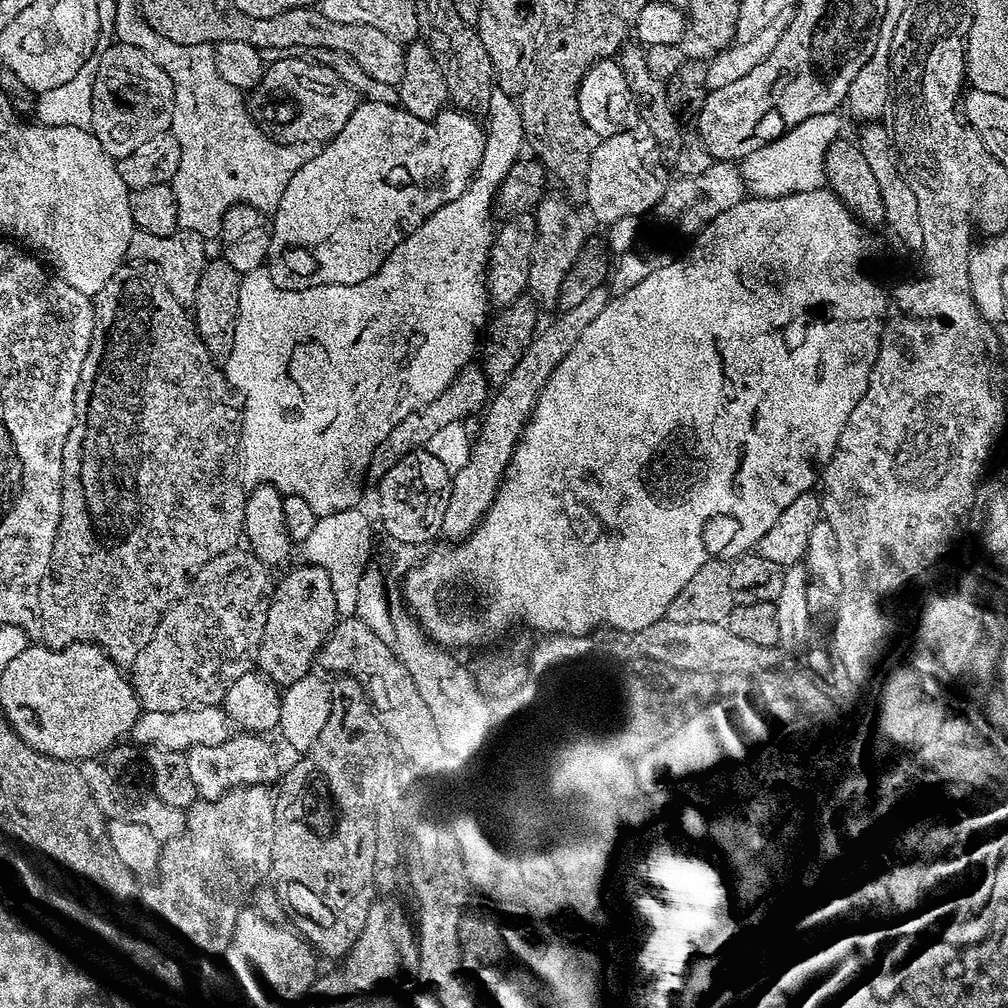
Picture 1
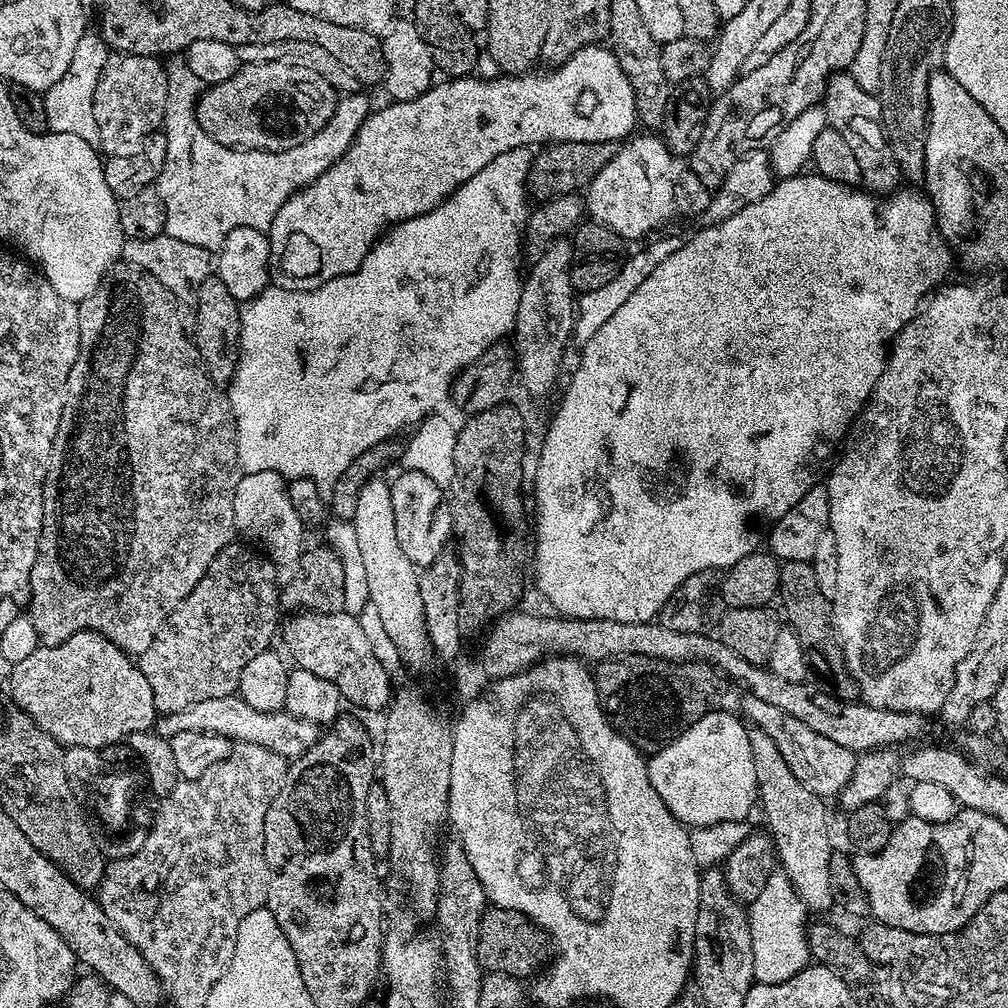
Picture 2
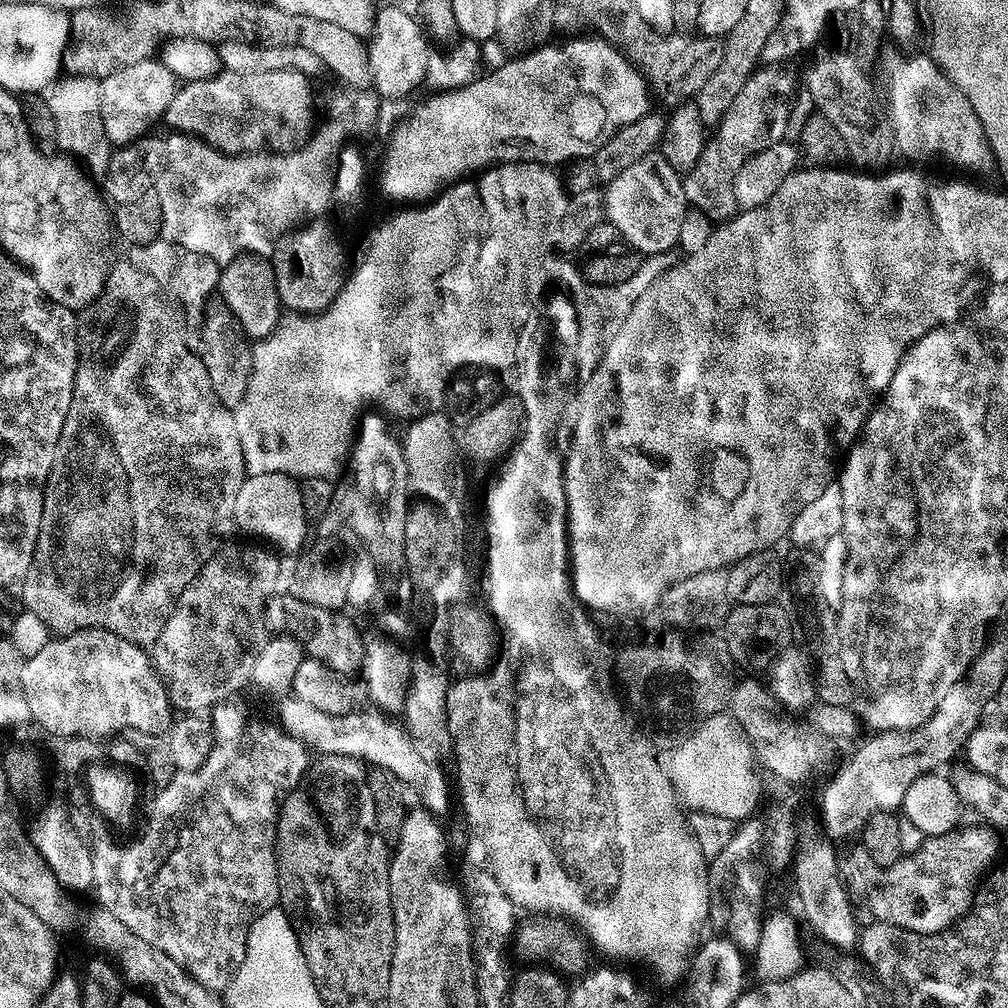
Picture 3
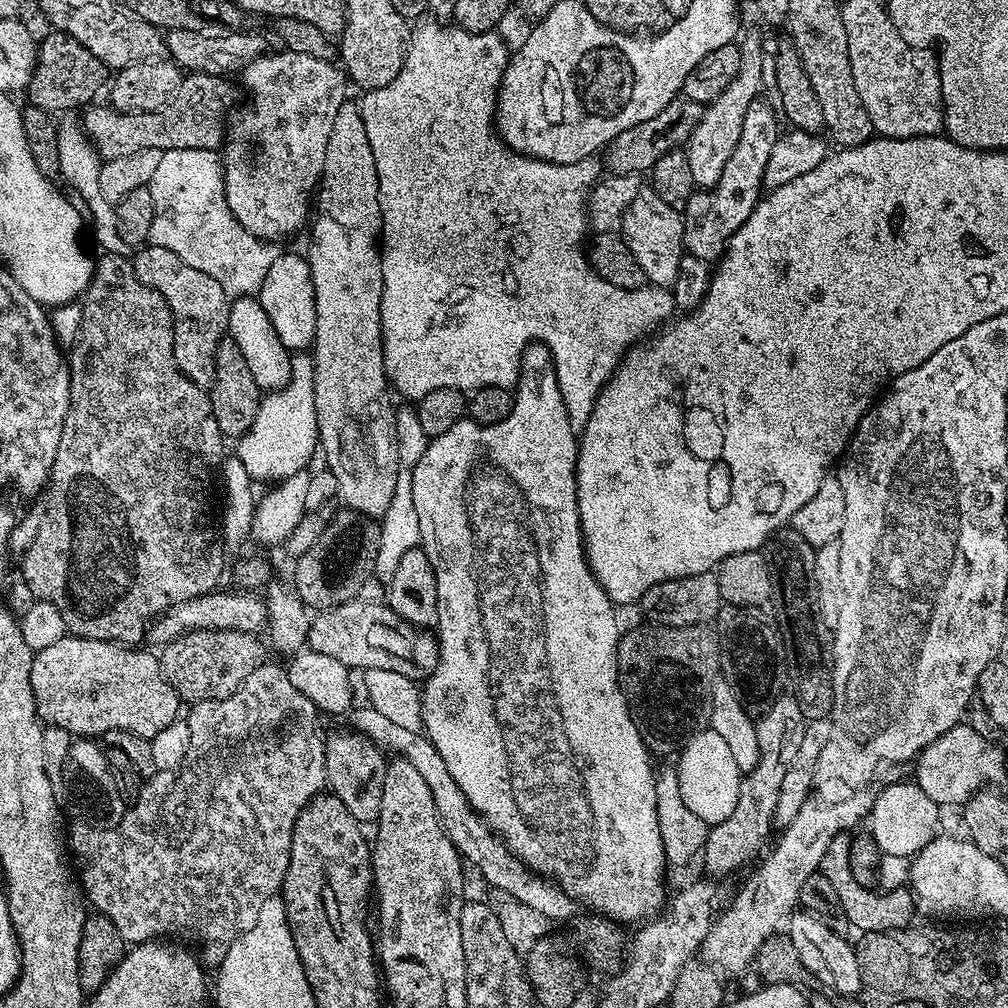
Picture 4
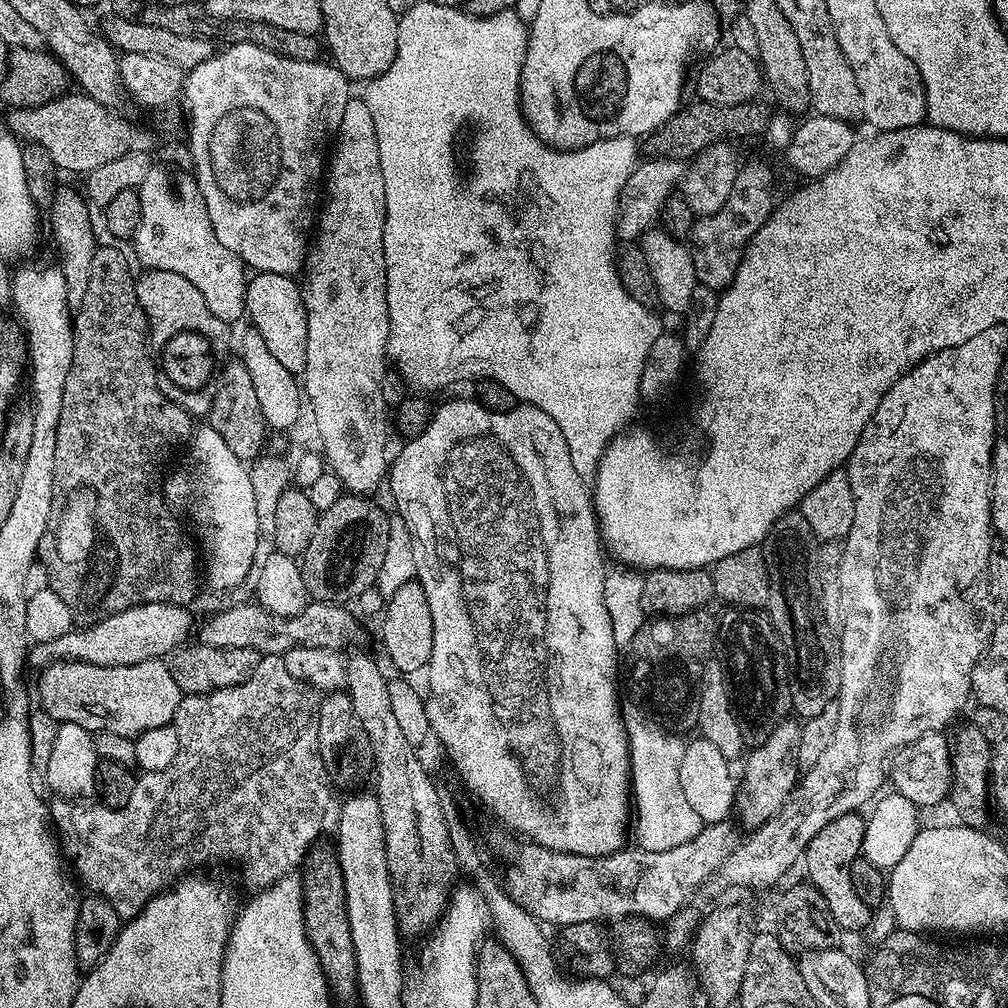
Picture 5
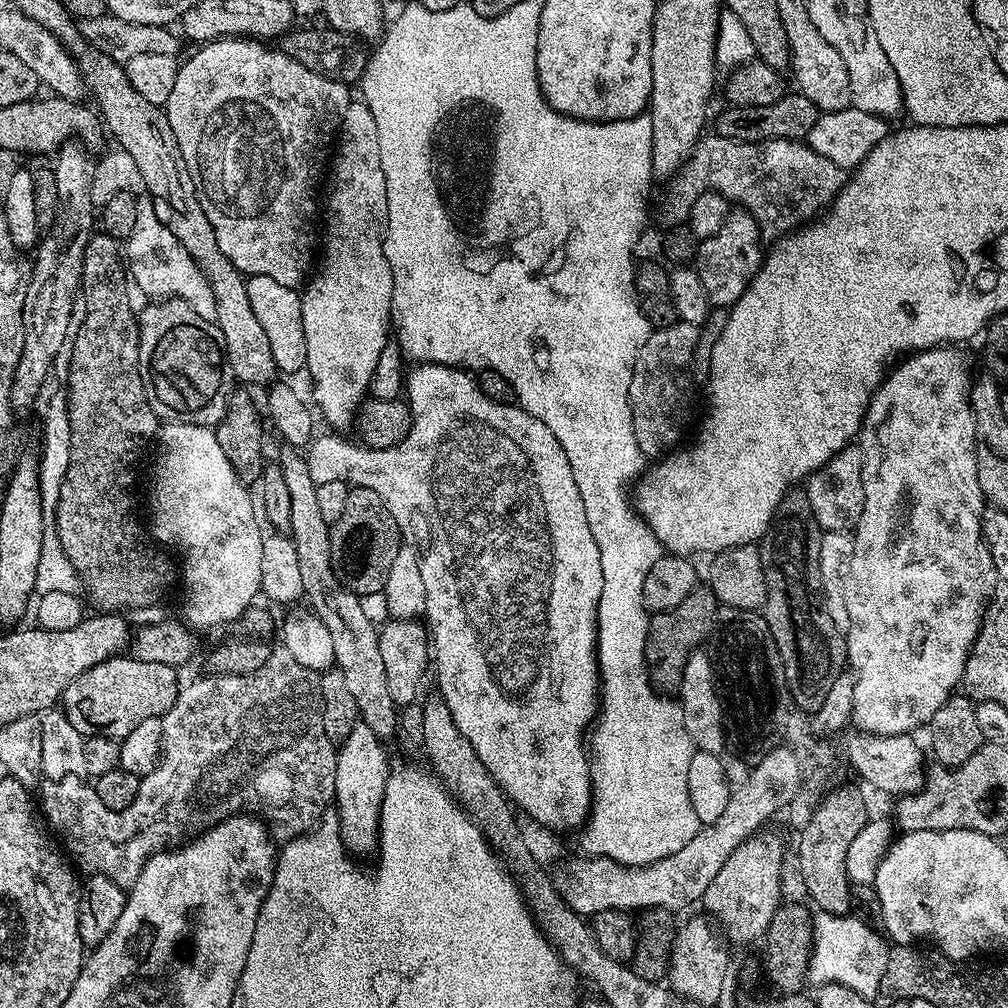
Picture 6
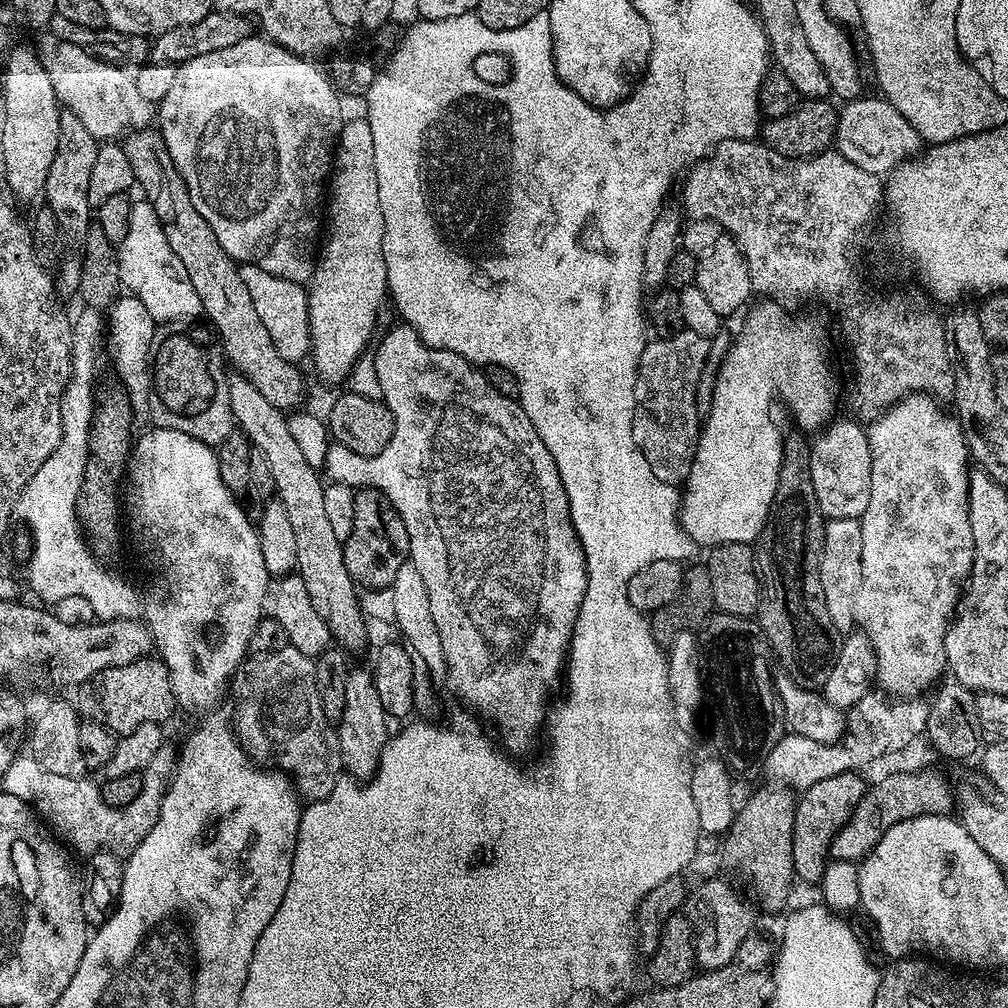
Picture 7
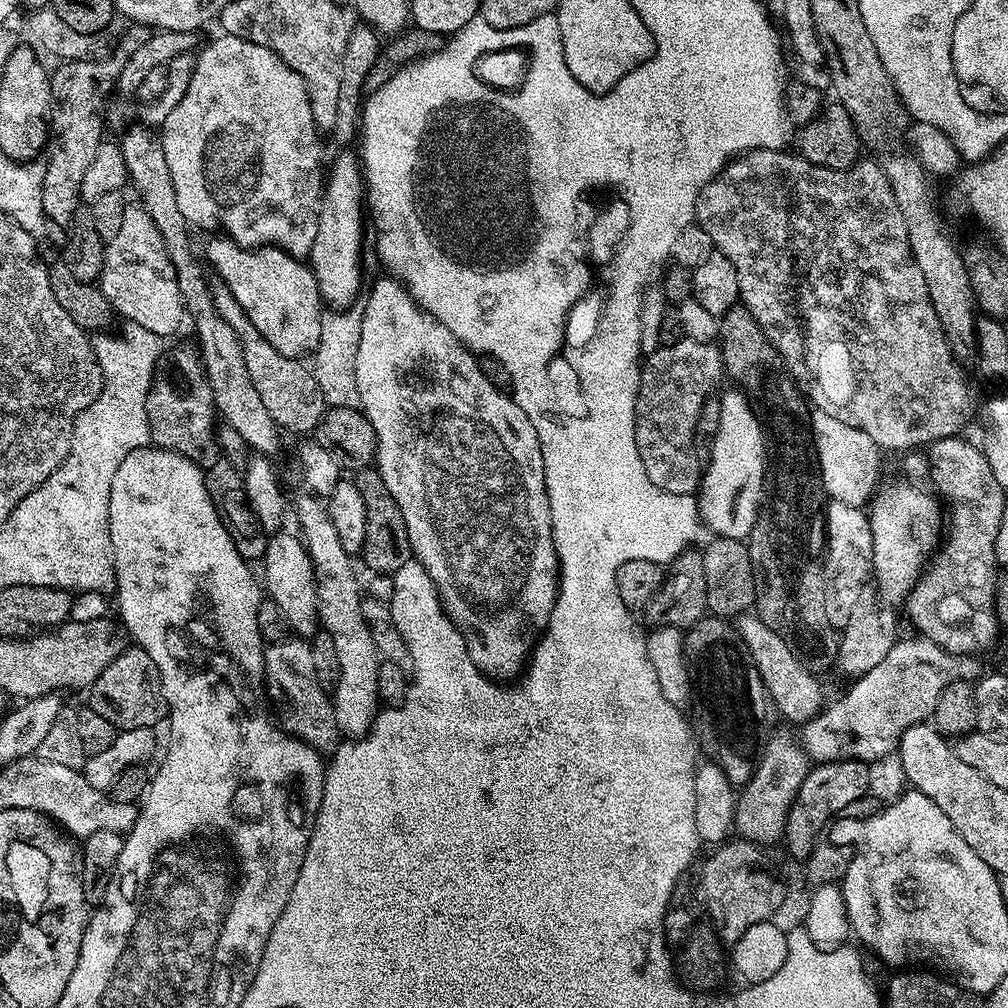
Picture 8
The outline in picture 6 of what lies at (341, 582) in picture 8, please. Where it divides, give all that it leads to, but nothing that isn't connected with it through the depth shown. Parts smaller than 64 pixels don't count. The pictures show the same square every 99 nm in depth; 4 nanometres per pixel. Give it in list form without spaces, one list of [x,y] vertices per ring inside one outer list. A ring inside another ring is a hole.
[[[362,722],[356,723],[349,736],[338,744],[334,774],[334,811],[340,820],[340,837],[344,839],[344,847],[357,857],[364,856],[367,852],[375,853],[378,848],[380,811],[390,771],[388,754],[384,748],[385,741],[380,740],[378,734],[374,734],[374,730],[370,730],[370,726]]]

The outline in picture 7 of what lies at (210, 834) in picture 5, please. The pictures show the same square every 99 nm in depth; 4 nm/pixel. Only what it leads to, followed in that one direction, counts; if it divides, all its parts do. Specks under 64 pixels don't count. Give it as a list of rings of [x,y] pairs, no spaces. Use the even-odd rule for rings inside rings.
[[[286,646],[282,650],[249,655],[244,663],[236,669],[236,674],[230,681],[230,700],[232,696],[233,702],[236,703],[236,720],[234,716],[236,739],[244,745],[249,757],[251,757],[253,761],[271,762],[279,771],[288,773],[292,783],[296,786],[296,791],[308,802],[326,798],[330,794],[330,790],[334,790],[337,780],[339,780],[342,775],[338,734],[336,733],[333,721],[328,720],[326,714],[323,713],[322,702],[318,696],[318,688],[315,685],[315,664],[316,661],[313,657],[302,654],[297,648]],[[162,746],[143,770],[142,794],[138,794],[138,798],[134,798],[130,806],[115,808],[102,802],[99,783],[91,784],[88,778],[78,776],[66,778],[66,774],[50,774],[50,770],[41,768],[32,755],[20,754],[2,777],[2,790],[33,805],[41,821],[57,837],[63,838],[73,853],[91,854],[103,850],[127,854],[136,849],[138,842],[142,842],[146,834],[150,834],[173,771],[174,752],[168,746]]]

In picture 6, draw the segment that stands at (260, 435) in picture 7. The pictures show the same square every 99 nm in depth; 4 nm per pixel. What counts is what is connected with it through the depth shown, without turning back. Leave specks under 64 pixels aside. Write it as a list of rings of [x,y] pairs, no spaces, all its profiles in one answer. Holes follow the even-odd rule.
[[[288,452],[279,457],[278,463],[290,490],[290,535],[294,550],[298,550],[304,596],[312,603],[311,611],[330,632],[334,641],[335,667],[346,678],[347,688],[357,703],[359,719],[370,726],[380,740],[391,741],[391,736],[398,732],[398,706],[386,687],[386,669],[378,651],[380,634],[377,625],[365,617],[360,597],[355,596],[334,574],[330,558],[330,525],[326,518],[322,518],[316,477],[310,474],[307,459],[301,453],[299,456],[296,452]]]

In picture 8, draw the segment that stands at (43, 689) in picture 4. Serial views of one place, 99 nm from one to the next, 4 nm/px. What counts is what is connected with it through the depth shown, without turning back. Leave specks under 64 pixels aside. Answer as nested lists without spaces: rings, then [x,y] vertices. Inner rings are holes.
[[[128,646],[92,684],[87,693],[87,707],[94,709],[106,722],[113,724],[118,730],[134,730],[135,728],[152,728],[163,721],[166,716],[164,687],[160,681],[158,666],[154,666],[154,658],[146,654],[138,646]]]

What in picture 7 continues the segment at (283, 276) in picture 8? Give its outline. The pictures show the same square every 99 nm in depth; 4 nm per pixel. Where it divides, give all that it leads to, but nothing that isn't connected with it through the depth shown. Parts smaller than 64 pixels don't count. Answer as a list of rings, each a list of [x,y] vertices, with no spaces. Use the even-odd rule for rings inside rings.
[[[240,264],[239,270],[246,290],[250,290],[250,302],[254,302],[254,310],[258,310],[258,318],[262,318],[262,326],[266,326],[278,354],[294,365],[299,365],[300,360],[307,361],[312,350],[312,335],[305,285],[278,278],[262,270],[259,264]]]

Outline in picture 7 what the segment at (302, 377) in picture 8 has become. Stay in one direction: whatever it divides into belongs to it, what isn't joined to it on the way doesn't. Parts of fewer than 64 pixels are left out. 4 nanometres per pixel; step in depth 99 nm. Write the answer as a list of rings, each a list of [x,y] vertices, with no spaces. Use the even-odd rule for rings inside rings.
[[[147,127],[129,132],[123,137],[122,147],[126,158],[130,158],[130,170],[134,170],[138,188],[148,195],[145,196],[147,203],[151,204],[166,234],[166,242],[170,242],[170,250],[178,254],[178,259],[190,274],[194,290],[201,299],[203,315],[208,316],[207,323],[214,329],[227,363],[231,367],[233,364],[236,367],[233,369],[245,376],[250,386],[255,386],[266,397],[270,406],[281,410],[299,409],[300,399],[304,396],[301,369],[278,354],[266,326],[262,326],[262,318],[258,318],[258,310],[254,310],[254,302],[250,302],[250,290],[246,290],[246,282],[242,282],[237,261],[231,260],[226,250],[218,246],[218,238],[214,230],[210,230],[210,222],[198,214],[190,198],[190,190],[160,131]]]

